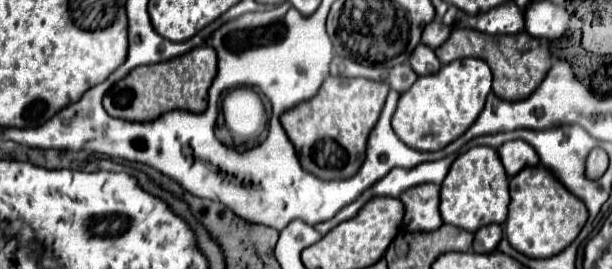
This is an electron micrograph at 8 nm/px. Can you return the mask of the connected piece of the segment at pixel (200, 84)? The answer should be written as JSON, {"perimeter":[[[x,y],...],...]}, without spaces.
{"perimeter":[[[198,46],[174,60],[134,68],[126,78],[116,82],[106,92],[104,108],[110,116],[122,118],[122,120],[132,120],[132,122],[150,122],[170,110],[204,112],[208,106],[208,88],[210,88],[214,76],[216,76],[214,48]]]}

